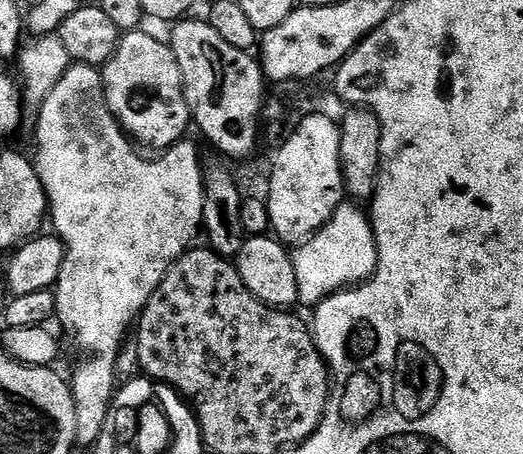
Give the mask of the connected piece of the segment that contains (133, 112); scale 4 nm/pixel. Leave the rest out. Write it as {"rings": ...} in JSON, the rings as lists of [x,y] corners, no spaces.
{"rings":[[[147,29],[126,32],[101,74],[109,109],[136,144],[166,149],[186,136],[183,134],[187,131],[187,123],[189,127],[192,122],[191,110],[183,92],[177,57],[164,40],[162,43],[154,39]]]}

